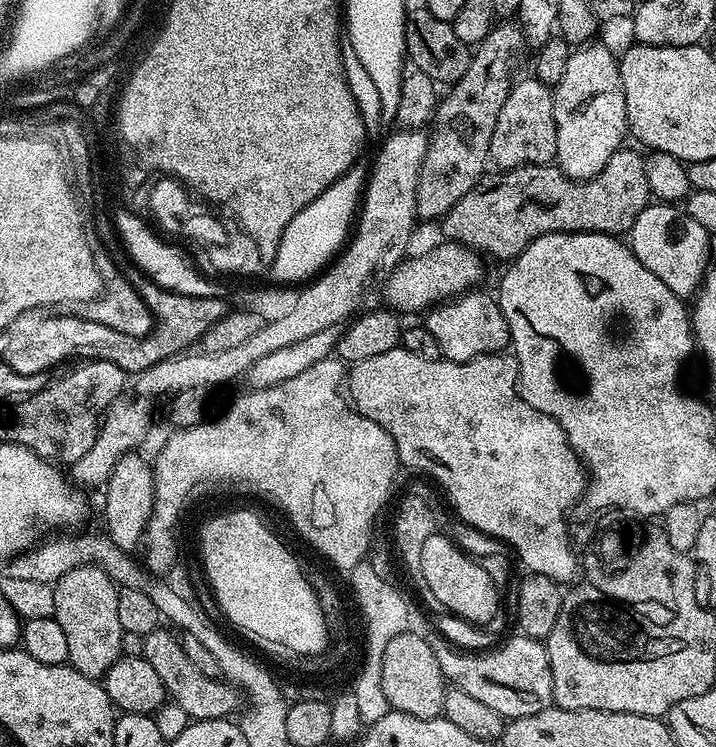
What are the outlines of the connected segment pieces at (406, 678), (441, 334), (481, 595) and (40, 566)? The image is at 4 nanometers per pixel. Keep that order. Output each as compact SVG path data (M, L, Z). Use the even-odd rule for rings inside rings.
M415 630L398 634L386 645L382 654L382 691L391 711L410 714L423 720L438 720L444 715L444 703L449 685L438 666L437 649Z
M469 290L459 298L437 304L423 317L422 323L430 330L430 334L434 334L443 359L452 360L454 363L466 363L468 360L472 360L478 355L486 355L488 352L503 353L509 347L508 323L500 309L499 299L495 295L487 296L484 292L476 291L480 290Z
M434 534L426 538L422 545L422 558L418 569L418 575L424 579L429 594L441 604L439 607L466 622L488 620L492 612L502 612L496 580L480 565L483 563L469 556L451 535L440 535Z
M88 532L85 536L76 536L80 534L56 534L53 540L45 539L37 543L35 547L7 561L8 569L6 576L10 578L26 578L35 582L42 582L55 585L56 581L61 580L70 570L80 568L83 564L95 564L104 569L117 585L125 588L140 590L143 594L149 595L151 589L157 587L161 581L153 578L139 563L132 561L133 557L127 552L123 552L106 534L95 536L94 533Z

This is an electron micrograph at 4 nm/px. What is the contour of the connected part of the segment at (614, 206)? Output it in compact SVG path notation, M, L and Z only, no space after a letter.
M629 146L621 147L606 162L606 166L594 178L572 180L555 163L523 164L520 168L505 171L497 184L489 188L477 186L465 194L442 218L444 232L449 241L466 245L478 253L493 256L496 260L511 262L519 256L530 242L551 232L597 232L607 236L623 237L634 226L634 218L653 199L650 182L646 182L644 156Z

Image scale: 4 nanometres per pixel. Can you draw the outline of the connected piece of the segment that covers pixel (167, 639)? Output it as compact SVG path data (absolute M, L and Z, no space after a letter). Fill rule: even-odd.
M159 626L152 633L146 633L143 636L143 658L146 662L150 662L150 666L154 666L158 678L162 678L162 686L170 697L171 703L182 706L182 710L186 710L188 719L192 722L208 719L227 720L235 717L241 711L239 710L240 700L242 701L240 689L223 679L206 677L196 672L184 653L181 641L176 636L172 637L171 634L173 635L167 627Z

